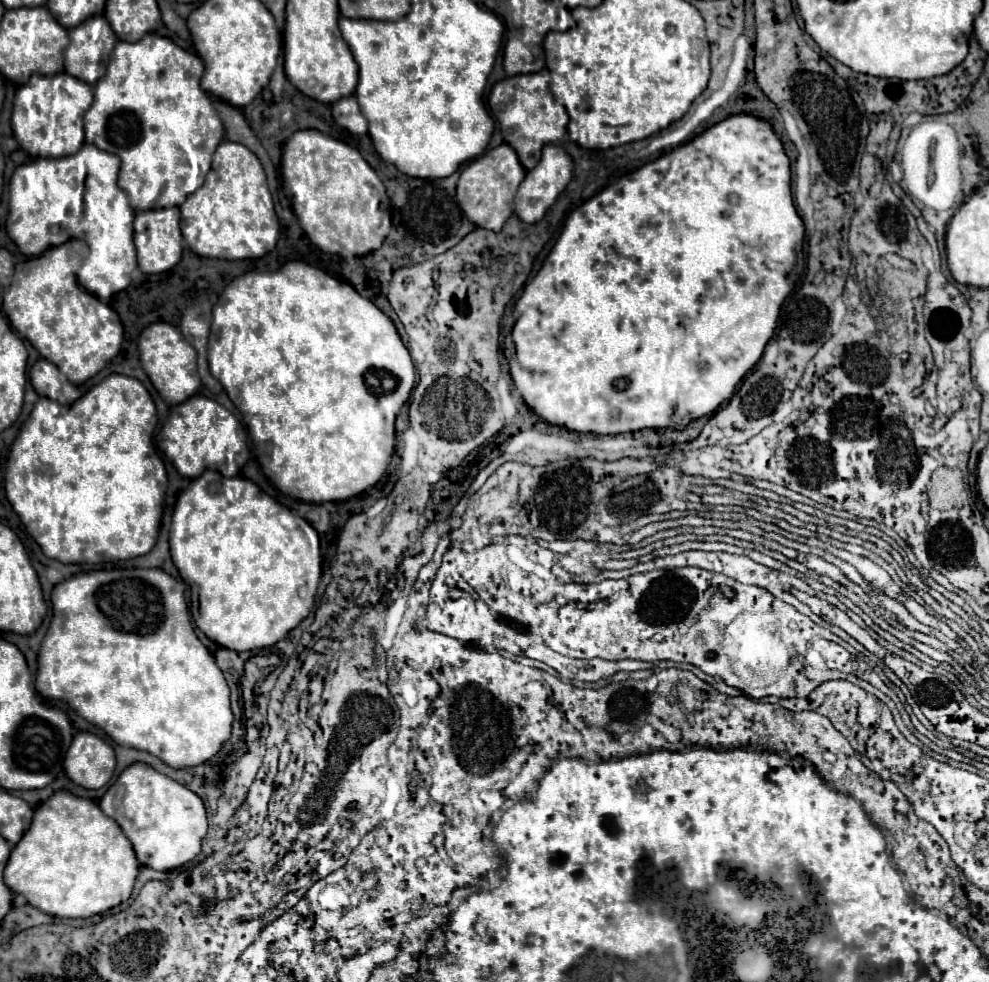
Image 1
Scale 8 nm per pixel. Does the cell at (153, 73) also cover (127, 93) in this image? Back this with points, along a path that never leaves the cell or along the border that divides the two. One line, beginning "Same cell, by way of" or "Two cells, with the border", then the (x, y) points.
Same cell, by way of (139, 61)

